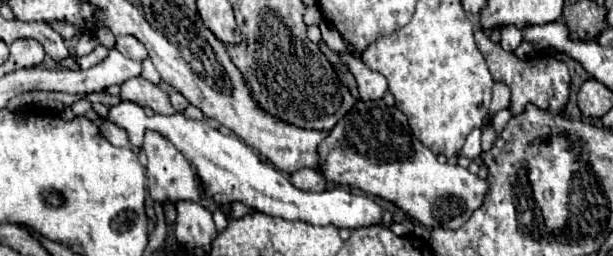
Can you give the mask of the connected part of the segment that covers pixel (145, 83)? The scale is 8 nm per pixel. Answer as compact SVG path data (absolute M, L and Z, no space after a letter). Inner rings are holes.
M137 76L137 78L129 78L127 82L121 84L121 98L135 102L139 106L149 106L153 108L157 114L173 114L173 106L169 104L169 96L155 84L151 84L149 80Z

